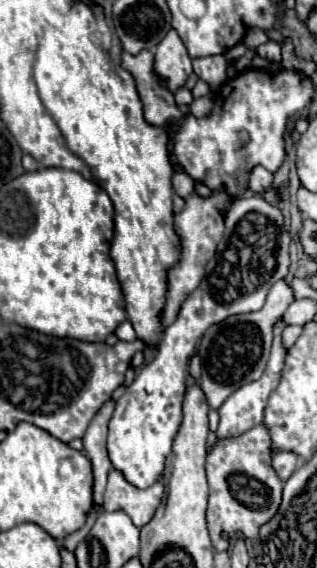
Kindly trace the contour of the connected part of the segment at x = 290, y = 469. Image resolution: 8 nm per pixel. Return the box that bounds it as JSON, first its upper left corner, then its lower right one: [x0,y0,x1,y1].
[272,451,298,481]

